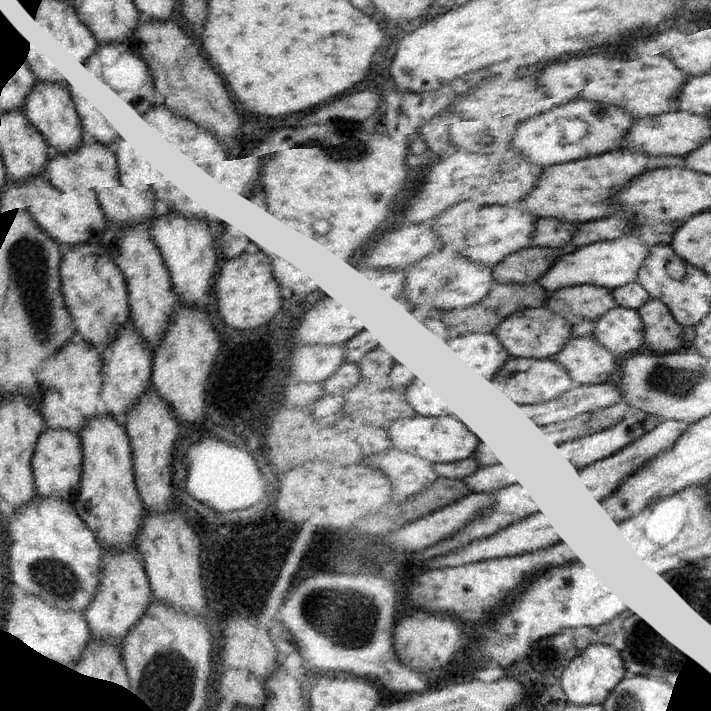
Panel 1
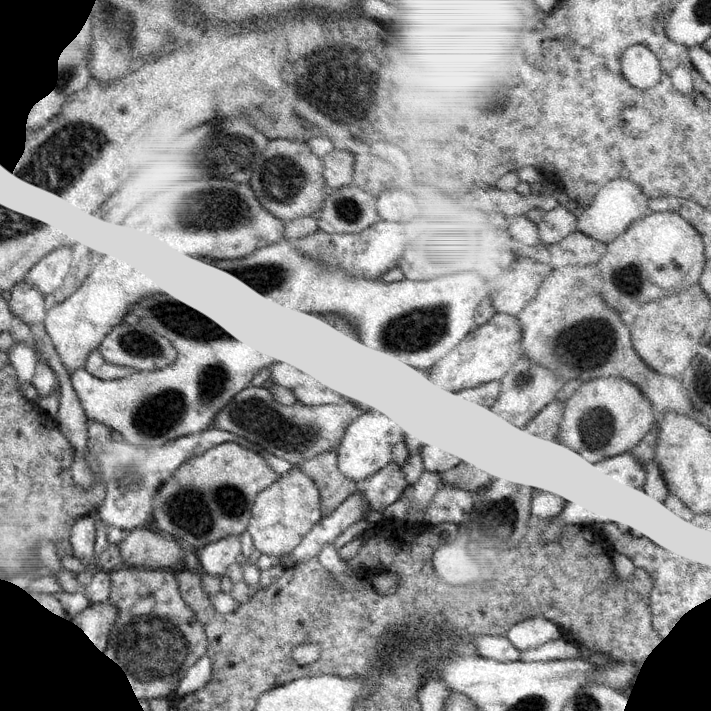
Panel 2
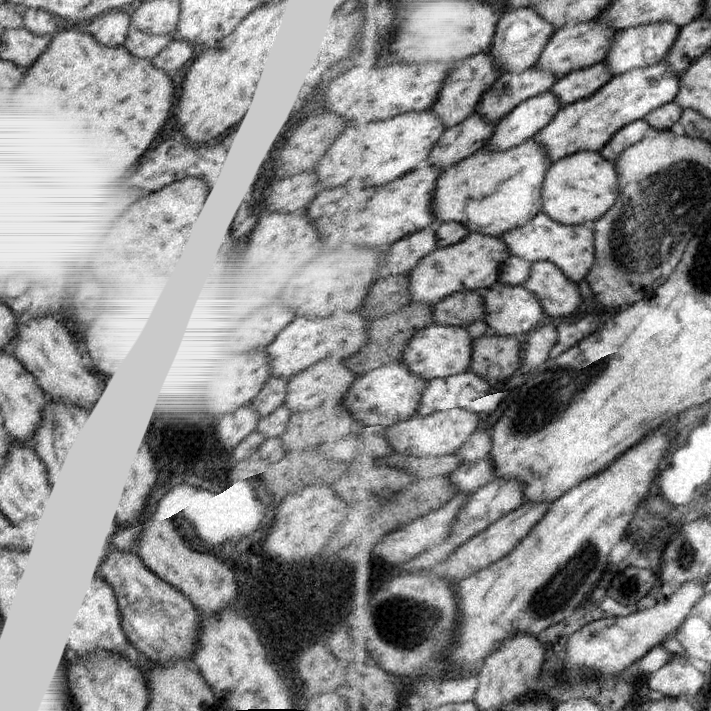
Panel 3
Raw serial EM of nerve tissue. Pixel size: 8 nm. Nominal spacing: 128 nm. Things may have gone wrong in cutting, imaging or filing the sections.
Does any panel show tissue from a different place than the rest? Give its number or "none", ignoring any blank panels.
2

